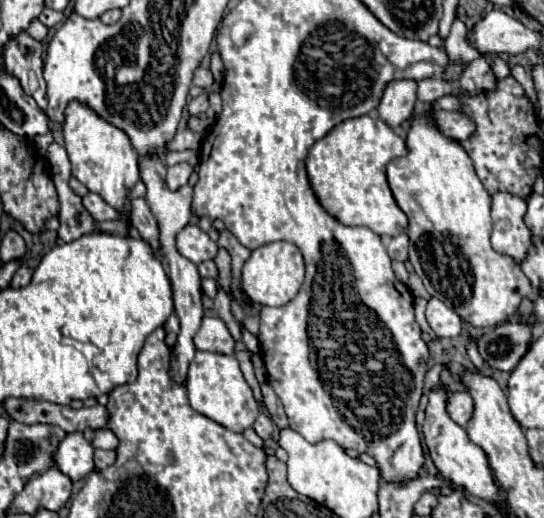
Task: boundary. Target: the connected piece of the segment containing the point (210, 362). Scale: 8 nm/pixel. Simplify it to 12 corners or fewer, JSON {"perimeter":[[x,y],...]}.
{"perimeter":[[196,352],[190,406],[242,432],[258,402],[238,360]]}

